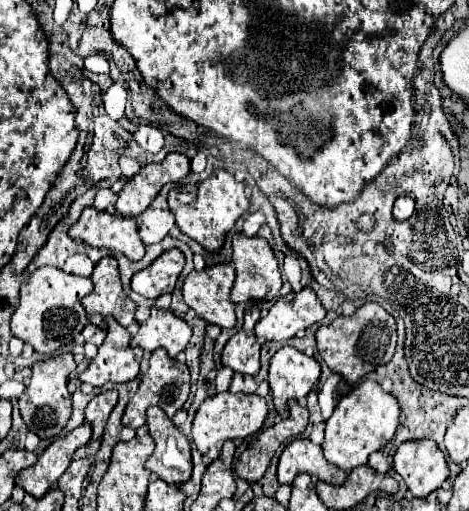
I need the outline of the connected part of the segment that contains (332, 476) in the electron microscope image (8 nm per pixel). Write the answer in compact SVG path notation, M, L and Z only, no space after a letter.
M293 440L287 444L279 458L277 478L279 484L291 484L293 478L301 472L315 476L327 484L343 484L347 474L333 464L329 464L321 452L321 446L313 444L311 440Z

